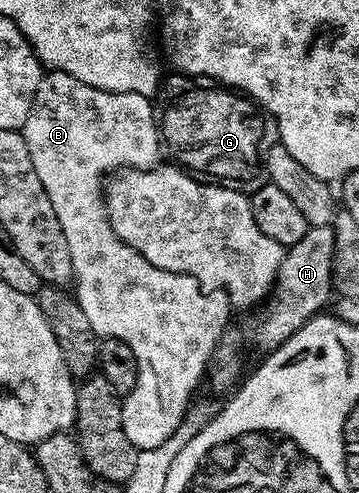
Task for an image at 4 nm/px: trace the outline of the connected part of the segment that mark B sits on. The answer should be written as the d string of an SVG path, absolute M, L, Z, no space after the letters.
M50 71L43 74L30 106L28 121L20 129L24 141L28 141L28 157L32 157L32 165L36 169L36 177L40 177L40 185L44 185L44 189L48 193L48 201L52 201L52 209L56 209L56 221L60 221L60 225L64 229L64 237L68 241L68 253L72 257L72 269L74 270L72 291L78 300L80 309L84 309L84 313L88 316L88 321L96 334L100 337L110 336L123 339L124 342L131 346L133 353L136 355L136 361L138 362L136 385L129 395L122 399L122 416L124 417L124 434L128 436L128 441L132 441L132 445L137 447L139 451L156 449L156 445L164 445L164 441L168 441L168 437L172 437L172 433L176 433L176 429L182 423L182 418L184 418L192 406L190 398L193 397L194 390L198 387L198 382L201 379L203 382L204 376L208 371L210 358L213 357L216 345L222 339L222 332L227 330L229 323L226 322L229 321L230 314L232 314L230 298L224 292L217 289L206 290L202 284L197 283L197 281L187 275L168 273L164 269L156 269L156 265L152 265L152 261L140 257L140 253L136 253L136 249L132 249L123 239L116 237L109 219L106 218L104 191L100 183L98 187L98 178L101 177L102 171L106 171L105 173L117 173L123 169L145 169L155 166L159 162L160 123L156 118L155 104L153 107L150 102L151 100L144 95L96 89L92 85L88 85L84 81L80 81L63 71Z

